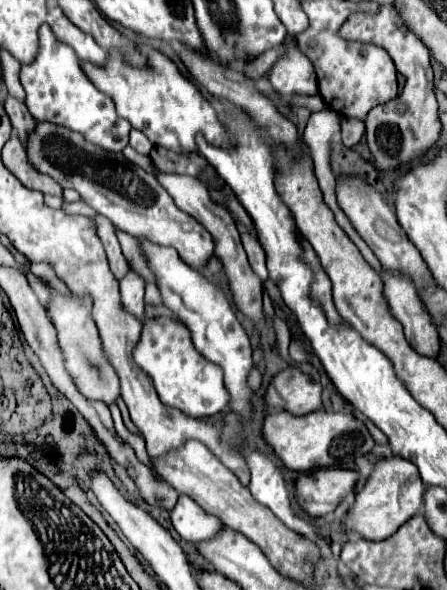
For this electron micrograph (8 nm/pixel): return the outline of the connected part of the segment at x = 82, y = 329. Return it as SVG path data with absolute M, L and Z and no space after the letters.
M52 291L52 301L48 307L48 315L56 327L58 333L58 343L60 349L66 357L66 367L68 373L72 375L76 387L80 389L80 393L84 393L88 399L98 399L104 401L106 405L116 403L116 397L120 395L120 385L118 385L118 375L114 373L112 365L108 363L104 351L102 351L102 343L98 337L98 329L90 317L90 299L82 299L78 295L70 295L64 297L56 291Z

